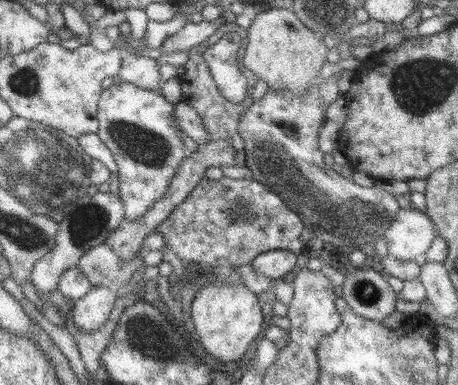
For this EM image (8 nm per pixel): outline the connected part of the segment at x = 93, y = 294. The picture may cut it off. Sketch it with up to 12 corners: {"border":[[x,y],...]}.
{"border":[[95,286],[72,303],[79,332],[97,330],[115,302],[114,290]]}

